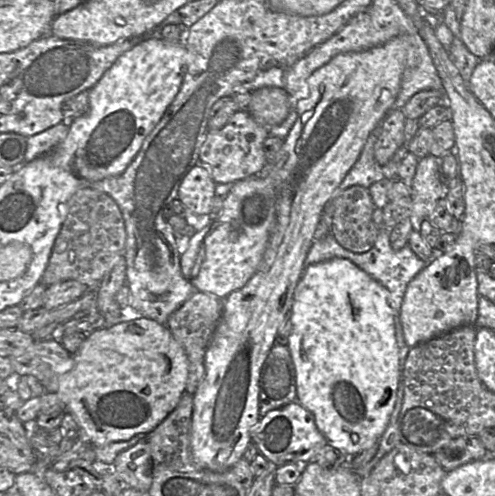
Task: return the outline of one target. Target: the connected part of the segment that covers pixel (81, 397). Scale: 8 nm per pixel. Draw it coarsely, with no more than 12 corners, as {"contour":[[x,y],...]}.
{"contour":[[147,317],[92,332],[56,394],[95,446],[152,432],[189,361]]}

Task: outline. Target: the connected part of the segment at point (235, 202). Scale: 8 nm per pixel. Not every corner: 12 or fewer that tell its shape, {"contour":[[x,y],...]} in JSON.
{"contour":[[271,181],[234,183],[181,256],[225,299],[258,270],[275,217]]}

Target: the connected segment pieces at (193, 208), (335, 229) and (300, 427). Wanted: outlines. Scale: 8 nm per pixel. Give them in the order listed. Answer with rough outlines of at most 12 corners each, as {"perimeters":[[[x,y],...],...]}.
{"perimeters":[[[198,163],[182,181],[178,199],[191,213],[209,215],[216,184]],[[354,185],[334,200],[331,232],[354,253],[379,234],[369,188]],[[297,400],[271,410],[251,443],[273,466],[314,462],[327,440]]]}

